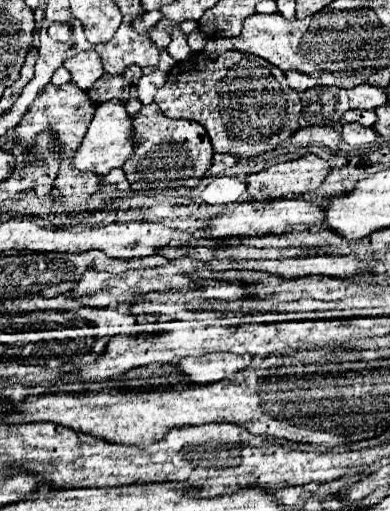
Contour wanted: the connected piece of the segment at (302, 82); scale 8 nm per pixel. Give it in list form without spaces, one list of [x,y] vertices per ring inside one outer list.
[[[289,70],[287,74],[287,84],[297,90],[297,92],[305,92],[307,88],[313,88],[315,86],[315,80],[307,74],[301,74],[301,72],[295,72],[295,70]]]

